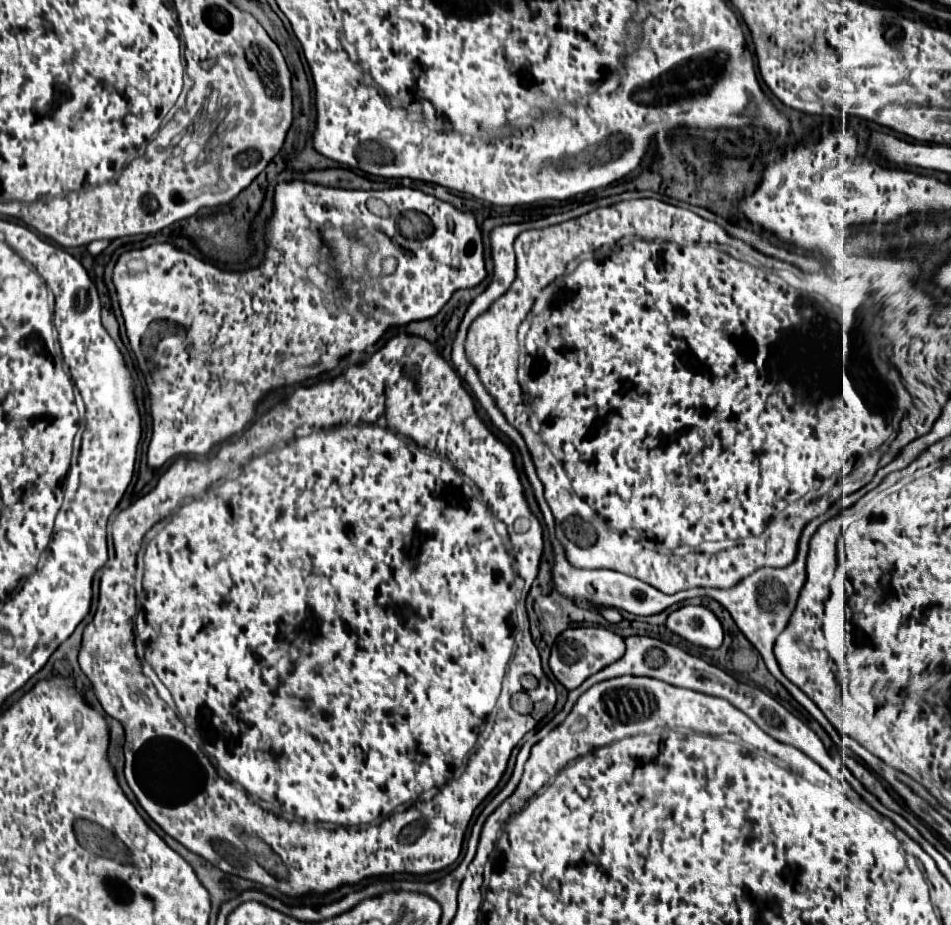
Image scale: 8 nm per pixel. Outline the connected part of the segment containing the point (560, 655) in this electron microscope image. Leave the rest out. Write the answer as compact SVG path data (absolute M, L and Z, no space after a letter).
M576 627L576 629L566 629L556 643L552 645L552 655L549 658L549 666L554 673L554 677L568 689L576 689L582 681L586 681L590 675L598 673L606 665L618 661L626 651L624 637L618 633L604 629L604 627Z

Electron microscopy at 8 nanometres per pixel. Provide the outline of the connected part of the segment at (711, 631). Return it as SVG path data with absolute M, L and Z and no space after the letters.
M686 605L676 609L674 613L670 613L666 625L694 645L708 649L718 649L722 645L722 637L724 637L722 623L710 609L702 605L700 607Z

